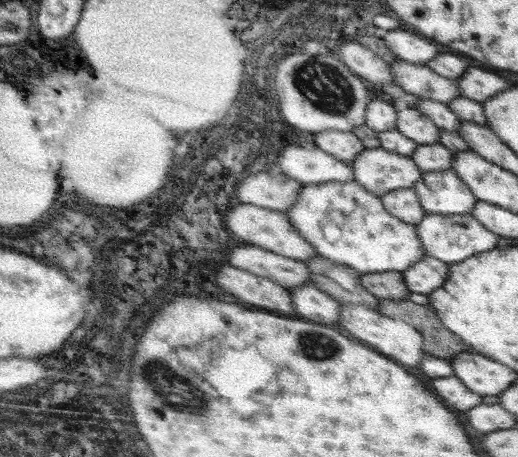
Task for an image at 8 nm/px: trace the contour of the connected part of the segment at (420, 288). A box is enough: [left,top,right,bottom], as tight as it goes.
[400,254,448,296]

